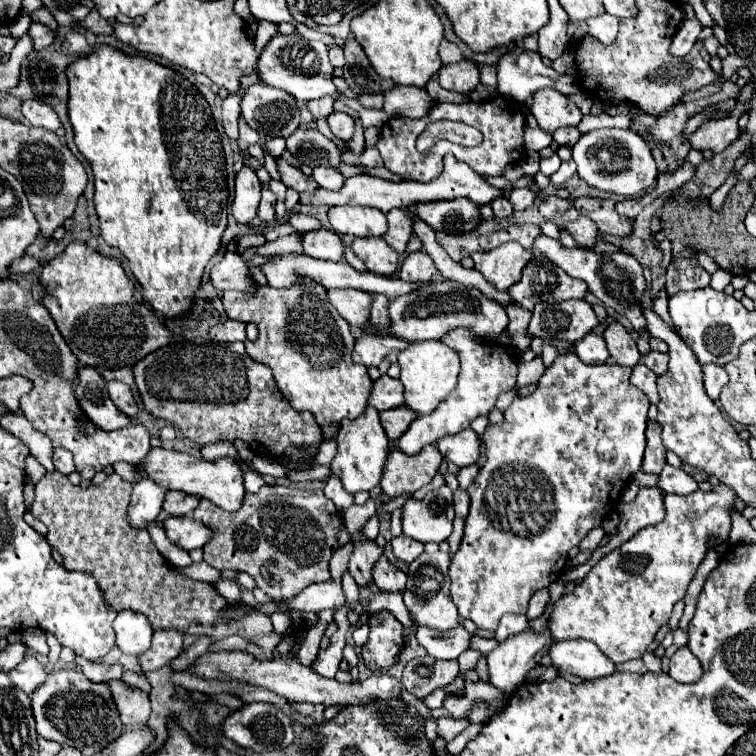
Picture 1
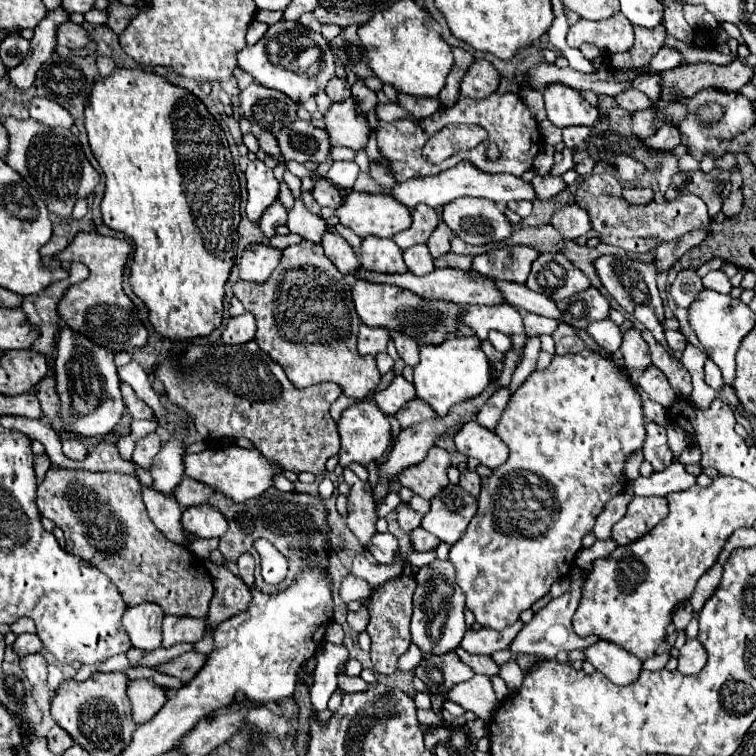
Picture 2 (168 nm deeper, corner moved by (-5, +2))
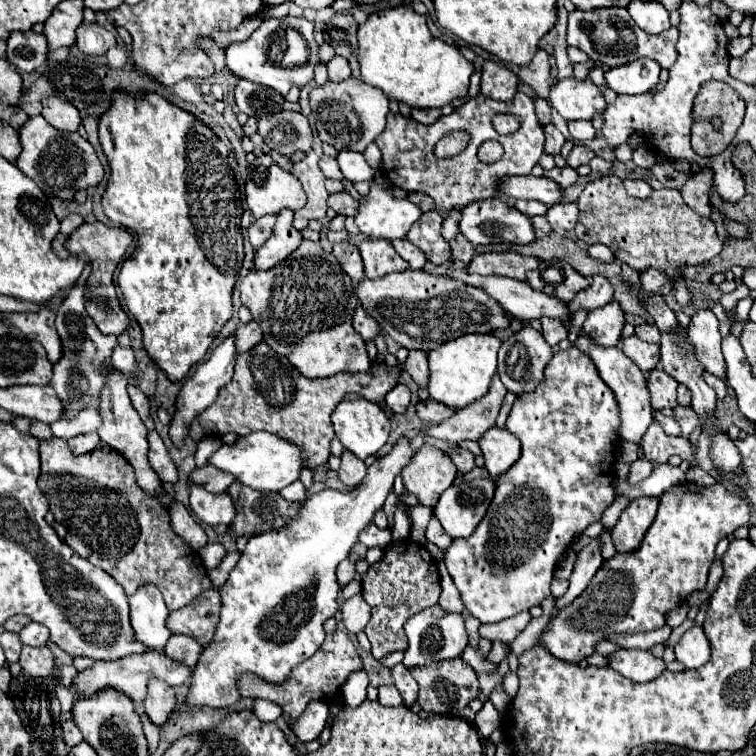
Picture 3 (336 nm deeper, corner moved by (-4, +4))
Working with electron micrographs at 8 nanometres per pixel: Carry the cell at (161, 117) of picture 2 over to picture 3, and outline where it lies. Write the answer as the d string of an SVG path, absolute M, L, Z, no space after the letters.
M114 92L114 104L110 104L110 108L102 114L102 120L98 122L98 138L102 144L102 150L108 158L110 164L110 180L106 186L106 192L102 196L102 208L104 214L120 226L126 226L126 230L134 232L136 236L136 248L132 254L132 260L126 260L120 268L118 274L118 286L122 290L122 296L128 304L128 310L136 316L142 334L144 334L144 348L150 354L150 358L168 374L168 378L172 382L182 380L188 370L200 362L206 354L206 350L210 348L212 340L220 334L222 326L226 324L226 320L232 316L232 288L236 282L236 276L242 268L242 260L244 260L244 252L242 252L242 230L240 230L240 216L242 216L242 200L240 200L240 190L234 178L234 172L228 164L228 148L226 144L202 122L198 120L194 114L182 110L180 106L168 102L166 98L154 94L154 92L140 92L138 96L134 96L132 92Z

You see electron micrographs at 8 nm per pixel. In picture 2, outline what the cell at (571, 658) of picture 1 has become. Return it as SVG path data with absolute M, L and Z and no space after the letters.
M599 640L595 646L589 646L585 652L587 660L619 686L635 682L643 670L643 662L635 654L629 654L627 650L607 640Z

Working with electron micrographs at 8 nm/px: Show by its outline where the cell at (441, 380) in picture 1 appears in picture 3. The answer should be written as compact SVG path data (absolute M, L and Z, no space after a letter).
M466 334L466 336L450 340L438 348L434 348L432 352L428 352L430 398L438 400L454 410L466 408L474 400L482 398L488 392L492 374L496 372L496 354L498 354L500 344L502 342L490 334Z

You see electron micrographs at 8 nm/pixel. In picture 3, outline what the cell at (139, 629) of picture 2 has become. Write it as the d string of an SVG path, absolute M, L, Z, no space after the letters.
M146 584L140 586L136 594L128 596L130 604L130 626L134 630L134 638L146 648L162 650L170 638L164 620L168 616L168 608L162 600L162 594L156 586Z

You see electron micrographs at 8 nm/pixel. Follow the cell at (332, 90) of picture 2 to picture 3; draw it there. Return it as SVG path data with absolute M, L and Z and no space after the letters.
M334 56L326 66L328 66L328 76L332 82L342 82L342 80L350 78L350 66L348 66L346 58Z

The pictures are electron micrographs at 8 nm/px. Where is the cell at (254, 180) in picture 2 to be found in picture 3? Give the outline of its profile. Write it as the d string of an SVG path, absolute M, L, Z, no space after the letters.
M260 156L250 164L252 176L246 180L246 202L254 218L278 214L282 208L298 210L306 204L300 182L282 170L270 156Z

